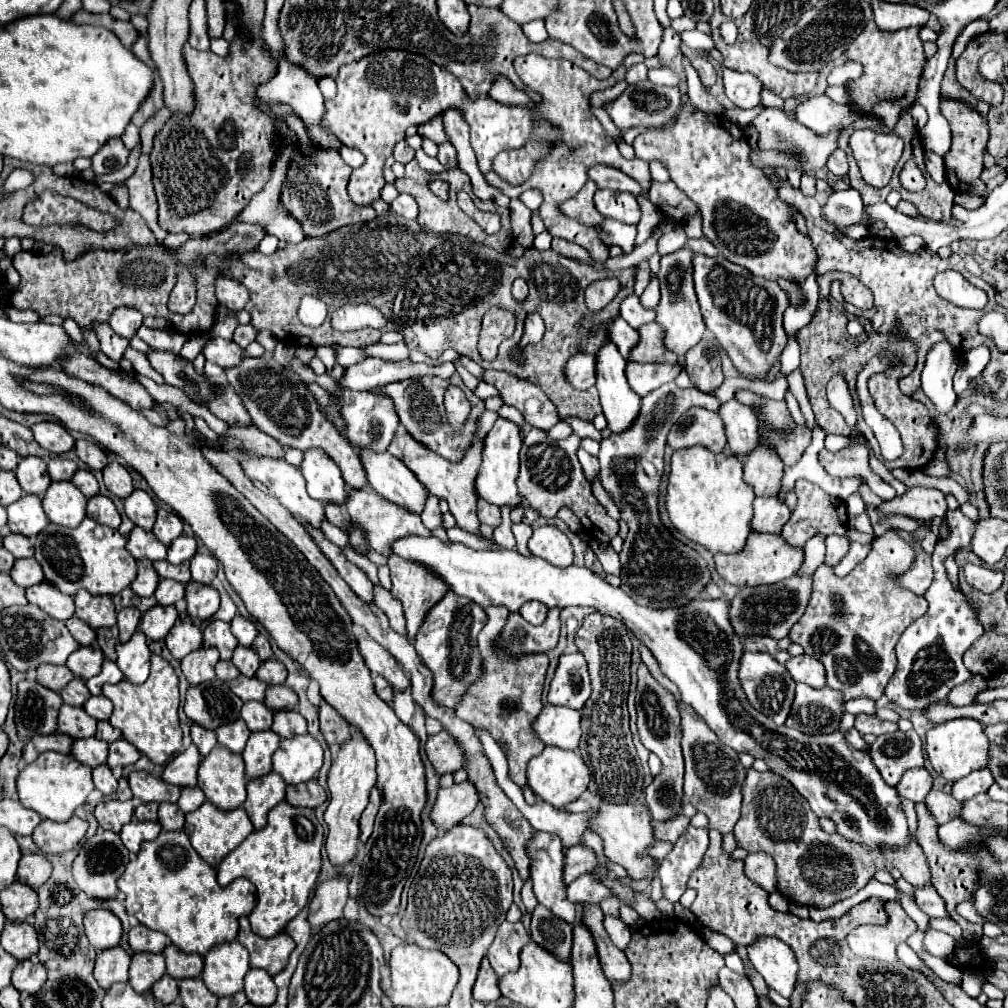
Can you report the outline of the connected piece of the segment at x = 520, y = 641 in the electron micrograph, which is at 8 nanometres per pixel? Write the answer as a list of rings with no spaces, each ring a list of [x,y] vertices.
[[[554,607],[548,611],[548,619],[542,627],[534,627],[526,623],[520,613],[510,613],[498,643],[494,643],[494,651],[498,655],[506,655],[506,659],[514,659],[514,655],[528,653],[548,653],[558,645],[560,637],[560,609]]]

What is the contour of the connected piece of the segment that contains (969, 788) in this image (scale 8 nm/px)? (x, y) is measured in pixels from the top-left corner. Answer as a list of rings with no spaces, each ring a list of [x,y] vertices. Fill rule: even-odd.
[[[978,769],[978,771],[972,771],[970,775],[958,779],[952,787],[952,795],[958,801],[966,801],[966,799],[970,799],[978,793],[986,793],[992,783],[994,783],[994,777],[990,775],[990,771],[988,769]]]

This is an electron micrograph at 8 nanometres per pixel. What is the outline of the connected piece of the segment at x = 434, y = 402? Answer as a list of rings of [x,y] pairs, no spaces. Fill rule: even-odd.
[[[454,373],[448,381],[446,379],[438,379],[438,377],[420,377],[416,381],[396,381],[396,383],[388,383],[384,385],[384,391],[386,395],[394,401],[396,405],[396,411],[398,411],[398,417],[400,421],[404,423],[404,427],[408,429],[410,435],[414,435],[416,441],[424,443],[426,447],[430,447],[434,453],[442,455],[444,459],[448,461],[462,461],[470,443],[474,441],[476,437],[476,429],[478,429],[478,419],[480,419],[480,413],[486,409],[484,407],[484,401],[480,397],[476,397],[466,385],[464,381],[460,379],[458,373]],[[448,383],[454,383],[458,385],[466,399],[470,401],[472,405],[472,411],[468,415],[468,421],[464,423],[462,431],[460,433],[452,433],[452,429],[446,425],[446,411],[444,411],[444,405],[442,405],[442,397],[444,397],[444,391],[446,391],[446,385]]]

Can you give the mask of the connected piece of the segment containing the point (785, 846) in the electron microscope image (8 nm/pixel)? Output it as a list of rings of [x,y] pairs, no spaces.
[[[750,767],[742,795],[742,817],[734,827],[738,847],[752,853],[766,851],[774,857],[778,891],[790,903],[828,907],[838,899],[854,895],[868,883],[868,879],[874,877],[876,869],[890,871],[892,867],[898,867],[902,878],[915,888],[931,885],[930,865],[926,863],[922,847],[914,839],[910,839],[910,847],[898,847],[898,851],[886,851],[886,847],[870,851],[868,847],[862,847],[862,843],[842,839],[838,833],[828,835],[820,829],[818,817],[810,811],[806,799],[794,791],[794,785],[786,783],[786,779],[772,771],[760,773]]]

